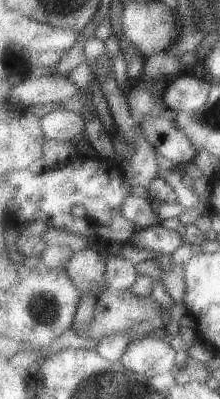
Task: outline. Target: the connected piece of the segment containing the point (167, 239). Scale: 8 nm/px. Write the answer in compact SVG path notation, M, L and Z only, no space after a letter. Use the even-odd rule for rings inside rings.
M162 225L140 229L134 236L135 246L143 249L156 250L162 254L171 255L177 248L184 244L182 235L176 229L168 229Z

